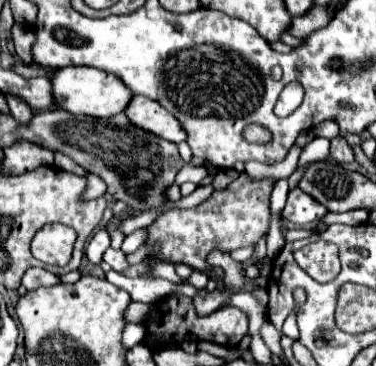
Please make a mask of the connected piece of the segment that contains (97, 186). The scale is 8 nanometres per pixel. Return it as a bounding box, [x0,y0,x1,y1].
[80,173,106,203]

